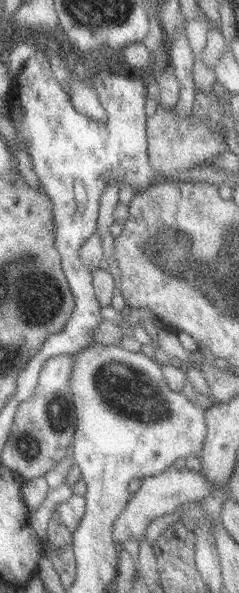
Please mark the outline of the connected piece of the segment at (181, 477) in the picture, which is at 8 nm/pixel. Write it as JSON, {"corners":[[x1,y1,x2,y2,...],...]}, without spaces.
{"corners":[[174,466,167,467,165,470,140,479,140,484,133,495,130,495,123,510,115,518,112,524,111,539,116,546,119,542,127,541,127,538,135,541,141,540,145,530,154,518,163,514,177,513,177,510,184,504,195,503,205,495,210,495,216,490,204,479,200,473,195,473,191,469,175,469]]}

